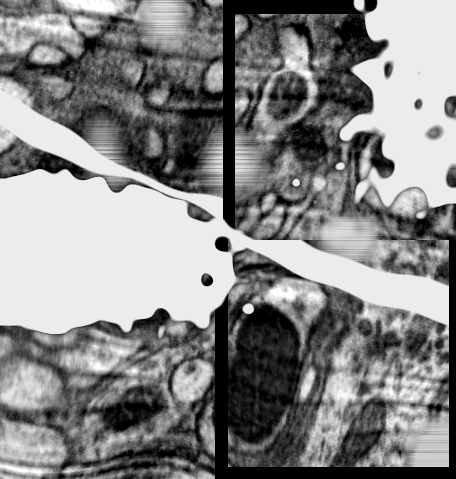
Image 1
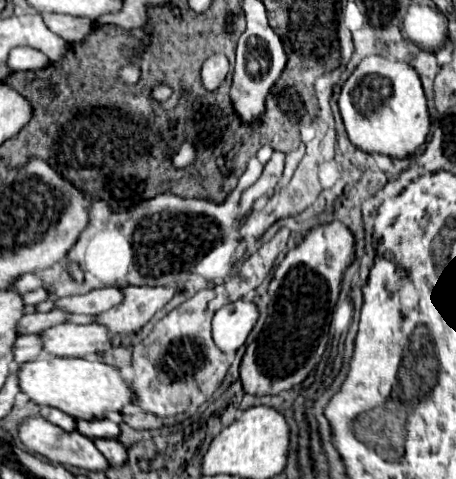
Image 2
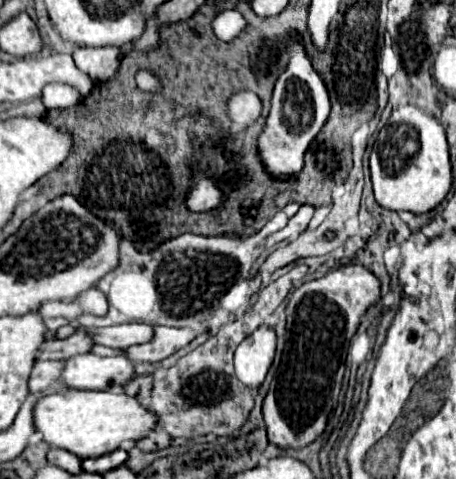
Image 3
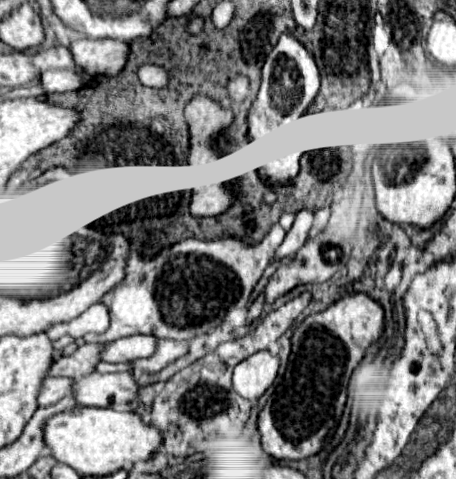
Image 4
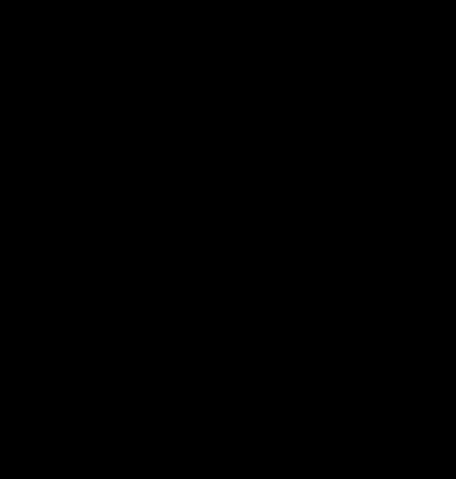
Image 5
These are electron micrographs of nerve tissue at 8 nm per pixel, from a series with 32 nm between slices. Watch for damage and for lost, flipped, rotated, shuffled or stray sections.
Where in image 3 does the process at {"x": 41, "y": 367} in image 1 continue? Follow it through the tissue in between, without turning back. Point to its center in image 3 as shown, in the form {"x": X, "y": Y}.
{"x": 87, "y": 372}

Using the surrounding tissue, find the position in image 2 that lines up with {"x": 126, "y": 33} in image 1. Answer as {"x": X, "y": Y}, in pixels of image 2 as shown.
{"x": 112, "y": 36}

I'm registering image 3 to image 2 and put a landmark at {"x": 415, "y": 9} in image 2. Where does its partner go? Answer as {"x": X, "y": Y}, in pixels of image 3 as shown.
{"x": 446, "y": 52}

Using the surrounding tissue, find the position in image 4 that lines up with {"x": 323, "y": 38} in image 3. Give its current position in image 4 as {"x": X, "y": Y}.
{"x": 309, "y": 12}

